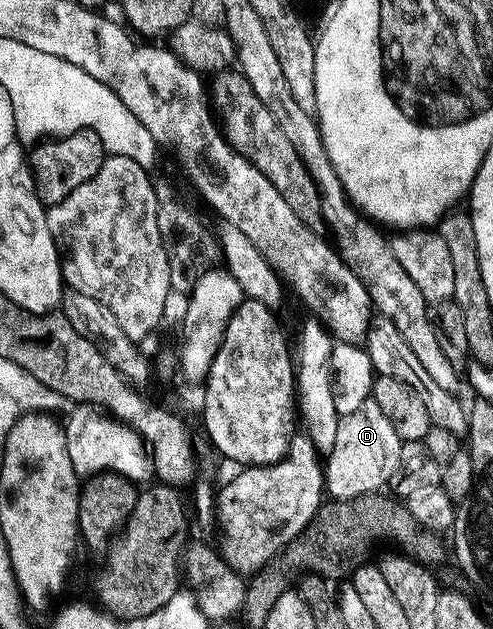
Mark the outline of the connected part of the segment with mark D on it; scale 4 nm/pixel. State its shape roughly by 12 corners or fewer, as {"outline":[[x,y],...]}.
{"outline":[[376,402],[343,415],[327,497],[383,491],[401,445]]}

